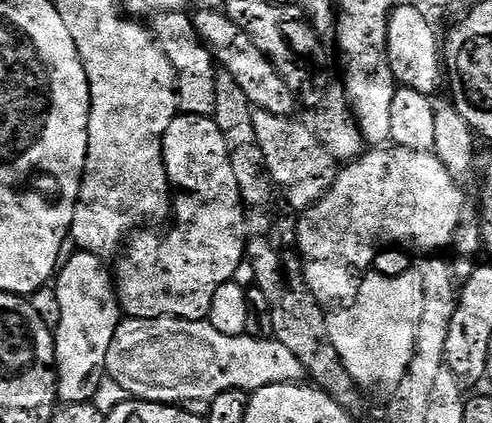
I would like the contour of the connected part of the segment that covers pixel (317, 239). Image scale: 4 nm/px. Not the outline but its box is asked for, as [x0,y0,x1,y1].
[296,147,465,307]

